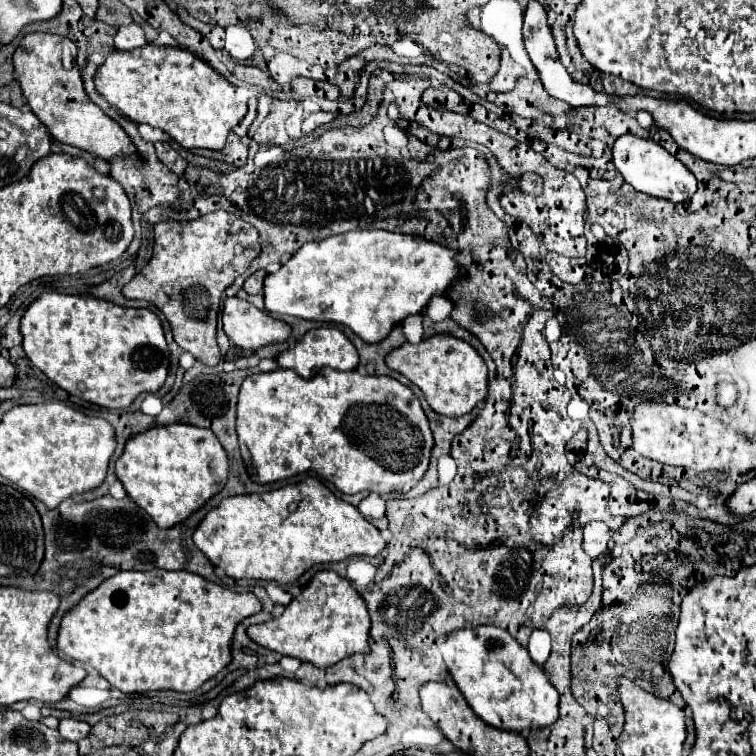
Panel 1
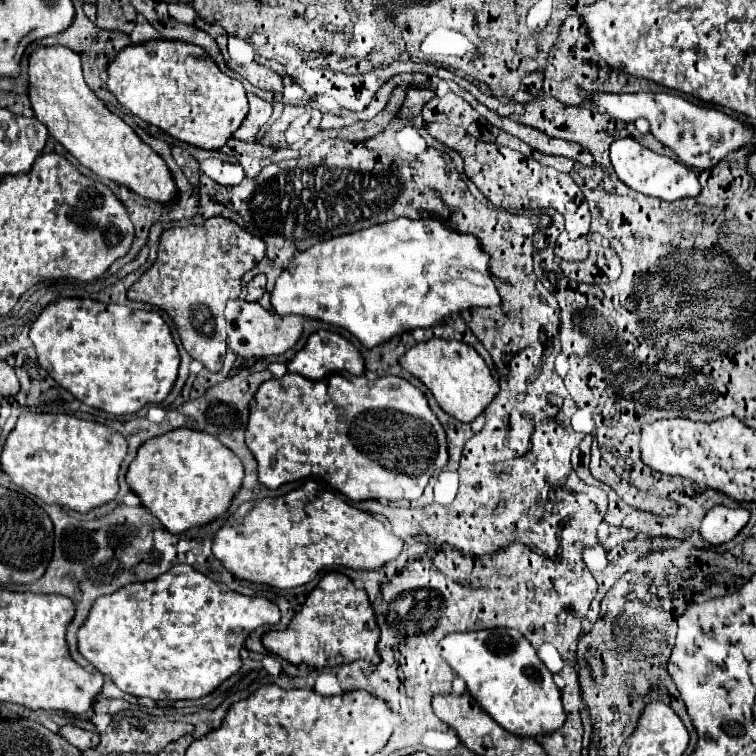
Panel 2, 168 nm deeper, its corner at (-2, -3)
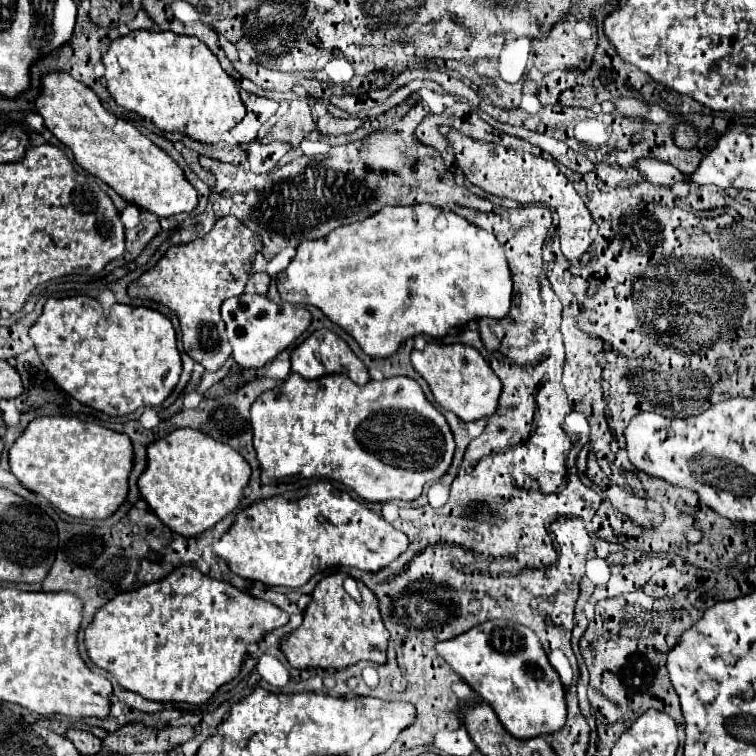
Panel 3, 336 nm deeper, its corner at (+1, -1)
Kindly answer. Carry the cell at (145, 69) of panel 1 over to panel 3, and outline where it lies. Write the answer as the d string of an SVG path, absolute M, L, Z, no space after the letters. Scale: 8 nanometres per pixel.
M136 30L136 32L130 32L128 36L116 38L110 44L108 52L104 54L102 64L106 68L104 70L106 88L110 96L116 100L116 104L140 114L142 118L152 120L162 132L170 132L170 134L182 132L196 142L214 144L218 142L222 132L228 132L230 128L234 128L238 122L242 122L246 114L244 102L240 100L240 94L238 94L236 80L222 70L218 58L198 38L180 36L174 32Z

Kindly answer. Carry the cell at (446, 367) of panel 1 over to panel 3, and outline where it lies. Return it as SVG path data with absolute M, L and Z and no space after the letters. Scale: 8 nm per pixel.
M428 342L424 350L412 350L412 366L428 382L434 400L442 408L454 412L460 420L472 422L494 414L502 384L476 348L468 344L438 346L436 342Z

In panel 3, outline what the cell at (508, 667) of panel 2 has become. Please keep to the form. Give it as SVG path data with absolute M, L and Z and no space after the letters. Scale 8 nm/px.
M488 620L452 640L438 642L436 650L456 674L492 706L512 736L520 740L548 736L564 726L564 686L530 628L508 620Z

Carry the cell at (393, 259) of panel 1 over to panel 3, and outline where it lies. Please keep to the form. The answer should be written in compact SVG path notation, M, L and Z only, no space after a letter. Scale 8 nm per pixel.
M414 204L414 206L386 206L380 212L376 212L374 216L366 218L364 222L356 222L356 224L348 224L348 226L340 226L336 230L332 230L332 234L320 238L320 240L306 240L300 242L300 246L296 248L296 256L294 260L288 264L288 268L284 272L278 274L276 278L276 286L280 292L280 298L288 304L304 304L304 306L316 306L318 310L322 310L322 314L326 318L330 318L334 324L338 324L340 328L344 328L362 348L364 354L370 356L380 356L386 358L390 354L394 354L398 350L398 346L406 340L412 338L416 334L428 334L428 336L444 336L450 328L466 324L468 320L478 320L478 318L504 318L508 314L510 308L510 296L512 296L512 278L510 278L510 270L508 270L508 262L504 256L504 248L498 244L496 236L466 222L464 218L460 218L458 214L450 212L450 210L438 210L430 204Z

